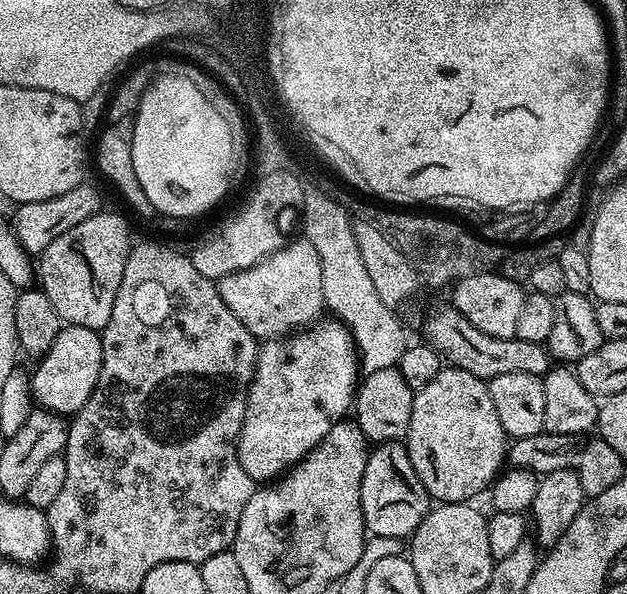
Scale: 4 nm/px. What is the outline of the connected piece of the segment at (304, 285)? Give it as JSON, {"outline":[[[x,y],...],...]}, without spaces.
{"outline":[[[305,240],[299,242],[287,241],[281,248],[261,258],[254,266],[243,270],[237,270],[234,274],[228,274],[217,279],[218,295],[222,298],[226,307],[234,313],[236,320],[250,329],[255,337],[274,338],[284,336],[288,328],[302,326],[310,319],[319,308],[323,307],[322,300],[322,273],[320,272],[320,260],[312,243]]]}

